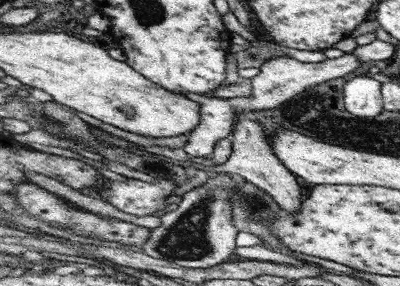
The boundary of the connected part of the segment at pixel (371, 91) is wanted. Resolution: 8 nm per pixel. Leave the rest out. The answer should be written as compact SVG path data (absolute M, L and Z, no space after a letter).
M366 75L345 83L343 99L346 111L355 117L376 117L384 106L380 81Z

